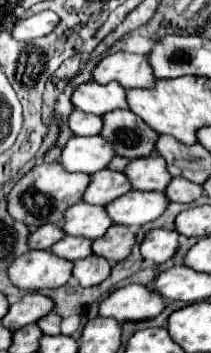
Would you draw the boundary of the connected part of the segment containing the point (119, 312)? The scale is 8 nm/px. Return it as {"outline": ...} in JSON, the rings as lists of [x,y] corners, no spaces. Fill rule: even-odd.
{"outline":[[[125,285],[113,291],[99,305],[101,317],[113,317],[119,323],[153,319],[165,309],[167,301],[145,285]]]}

